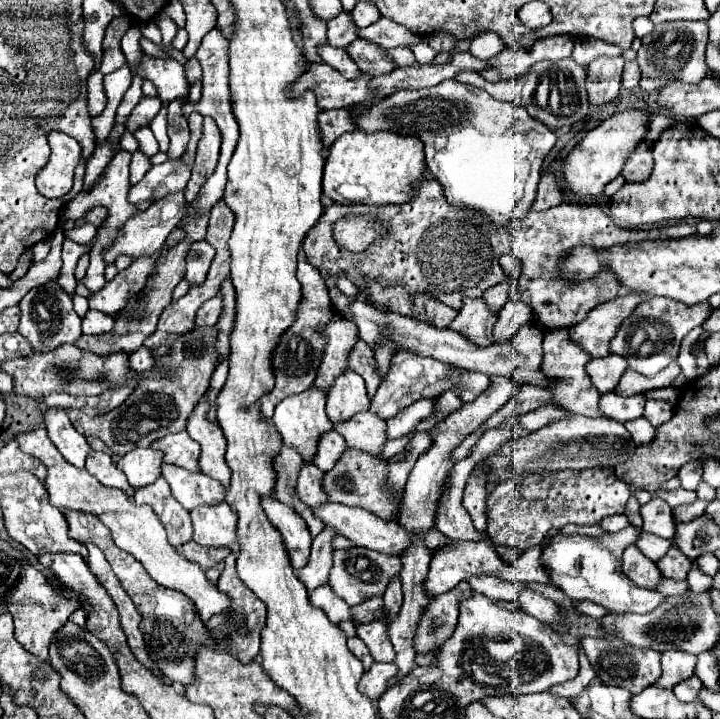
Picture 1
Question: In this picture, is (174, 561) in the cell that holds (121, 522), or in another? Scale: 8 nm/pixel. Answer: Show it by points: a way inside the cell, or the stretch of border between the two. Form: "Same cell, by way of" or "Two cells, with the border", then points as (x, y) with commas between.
Same cell, by way of (144, 542)

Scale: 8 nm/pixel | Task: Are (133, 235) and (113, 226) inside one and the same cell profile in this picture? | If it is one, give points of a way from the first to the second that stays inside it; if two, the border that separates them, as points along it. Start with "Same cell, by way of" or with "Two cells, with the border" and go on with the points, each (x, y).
Two cells, with the border (106, 264), (104, 254), (107, 252), (107, 249), (110, 249), (111, 245), (122, 235), (127, 221), (138, 215), (140, 211)

